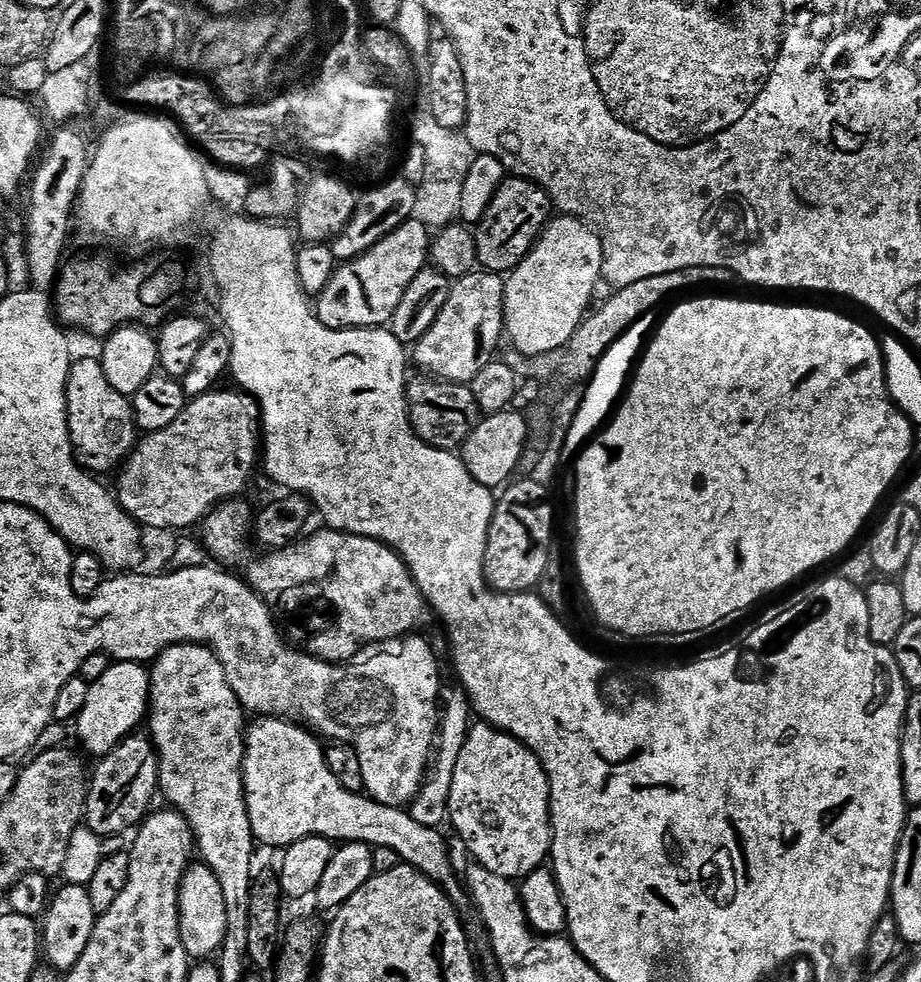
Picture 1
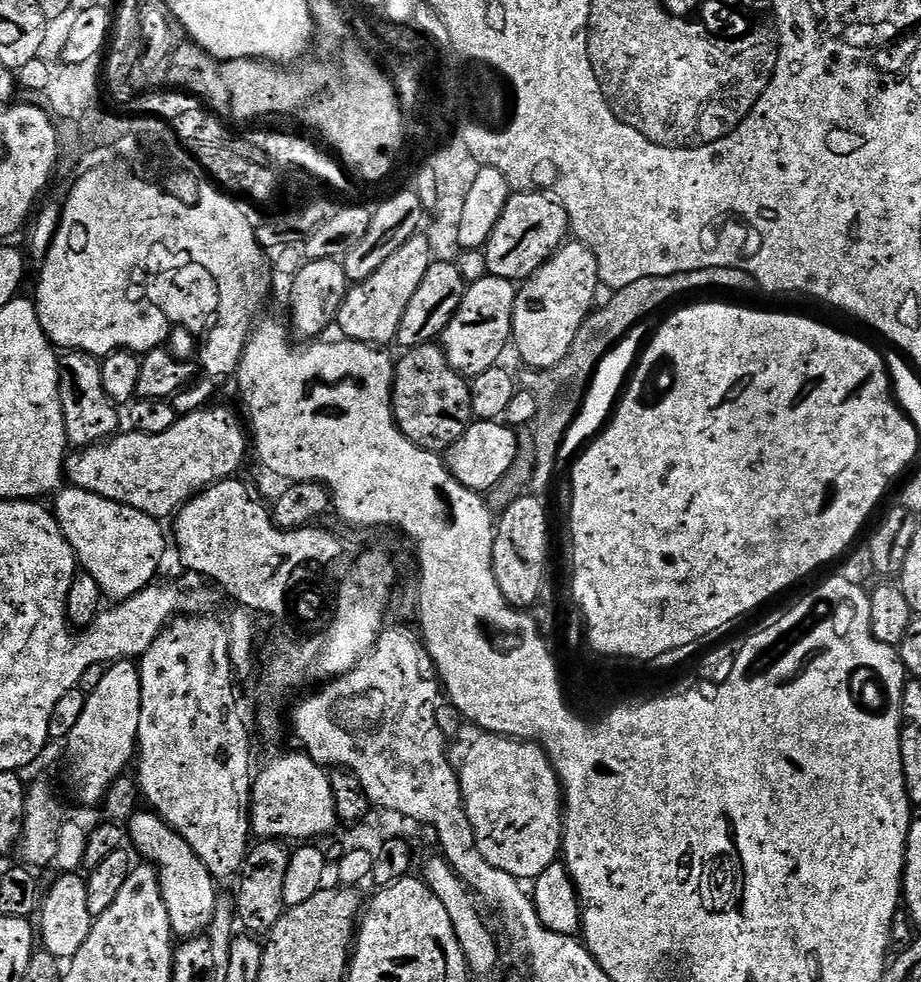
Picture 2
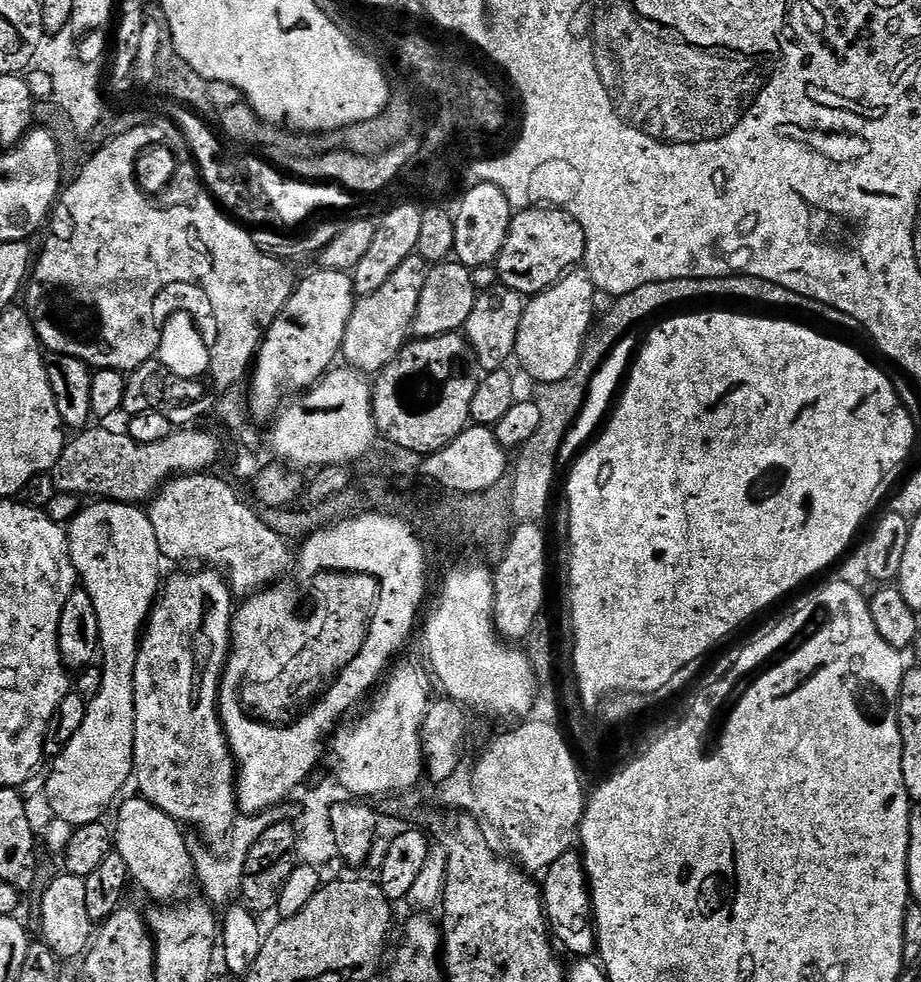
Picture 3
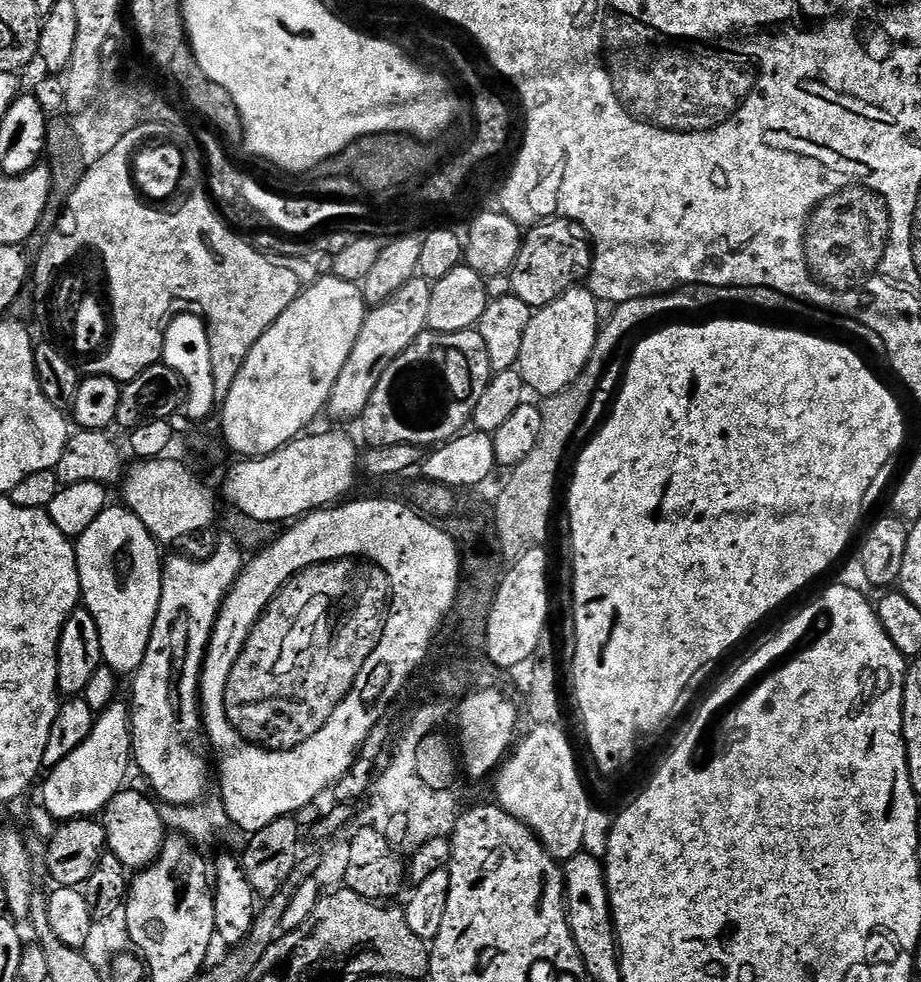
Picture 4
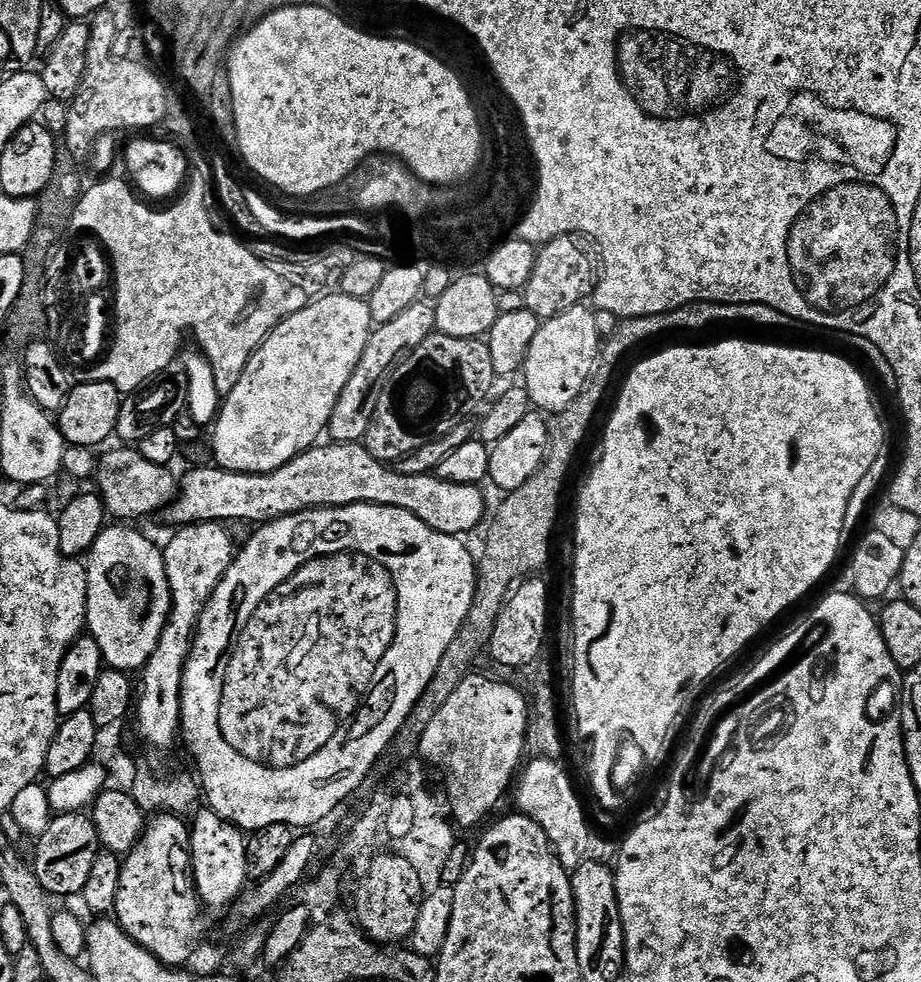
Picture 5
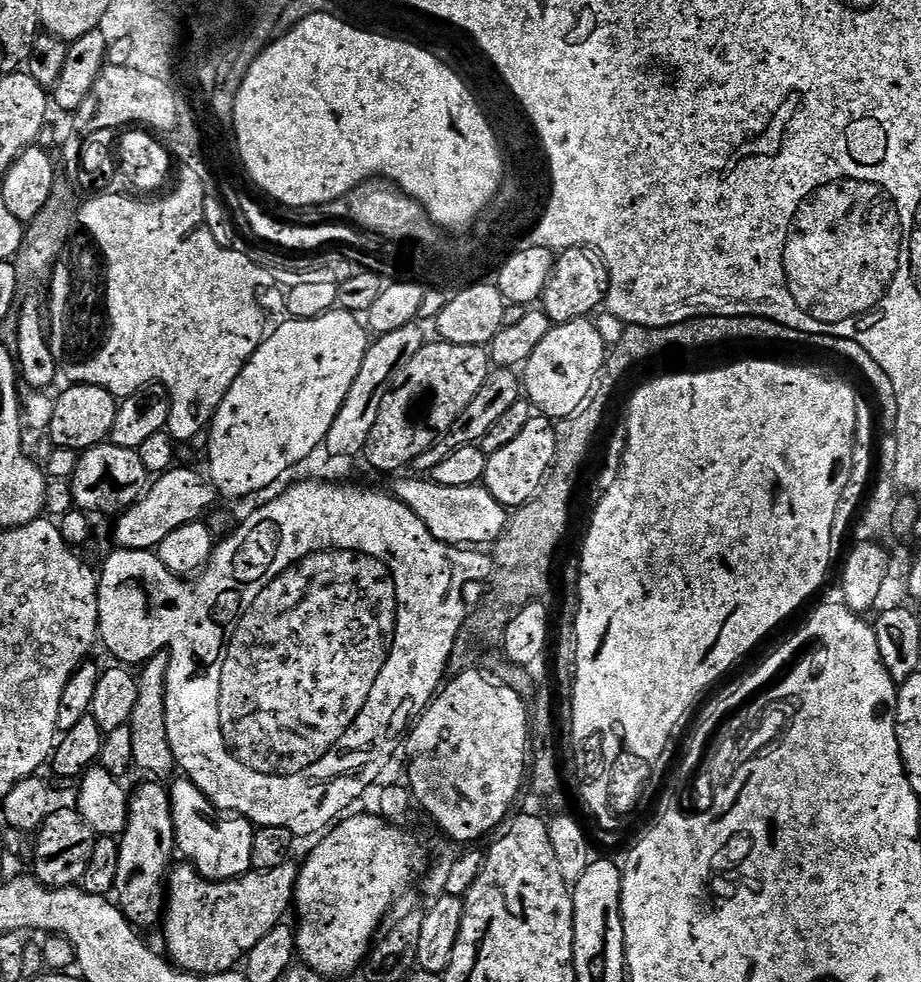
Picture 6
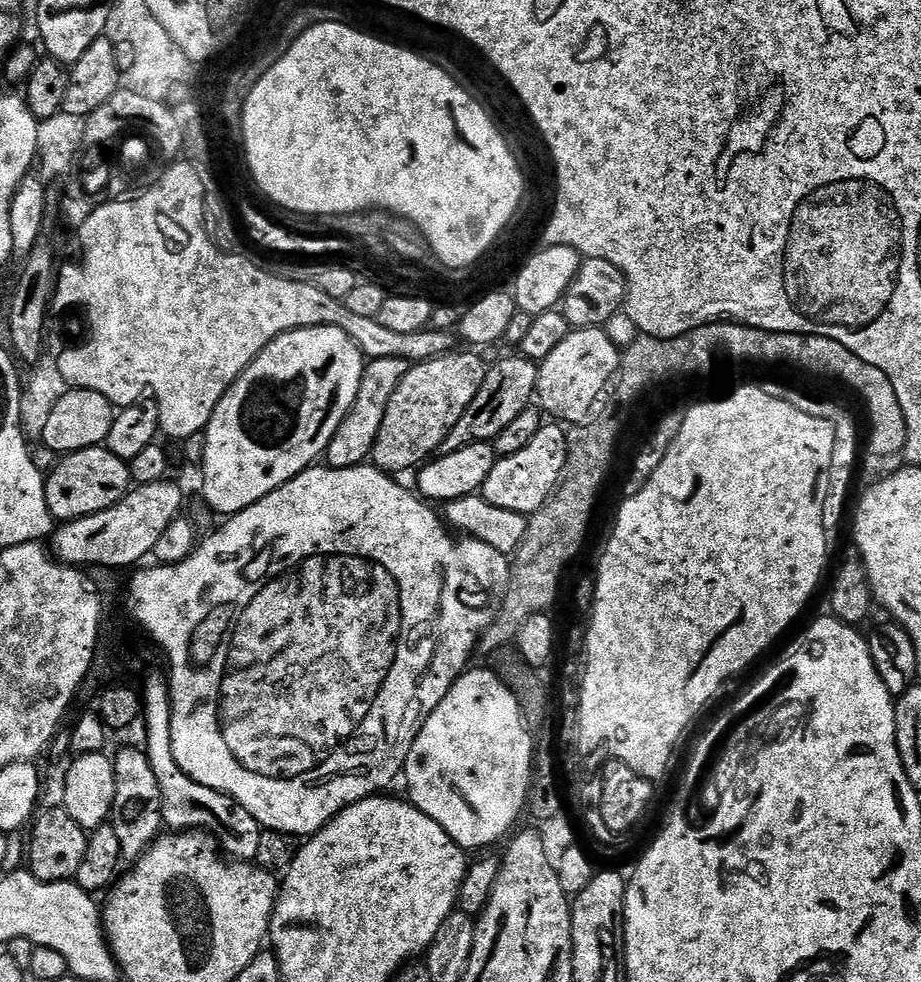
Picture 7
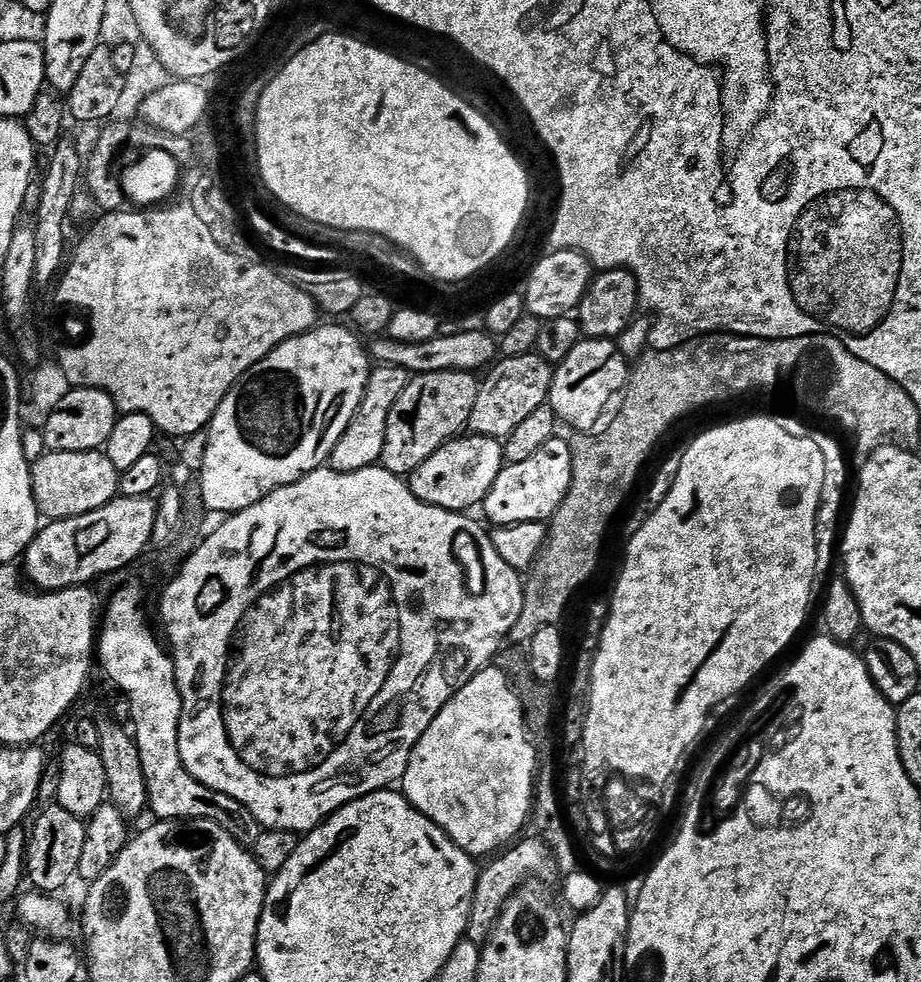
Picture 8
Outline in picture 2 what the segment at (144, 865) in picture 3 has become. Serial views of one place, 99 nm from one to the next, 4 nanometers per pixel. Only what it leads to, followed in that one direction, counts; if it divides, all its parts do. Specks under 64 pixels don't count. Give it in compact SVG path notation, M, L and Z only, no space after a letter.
M151 810L133 812L131 820L127 821L126 832L131 847L139 855L141 852L144 855L141 857L160 875L162 898L166 902L166 914L170 914L173 937L191 938L207 933L214 918L218 884L213 880L210 870L206 870L202 858L198 858L187 842Z

